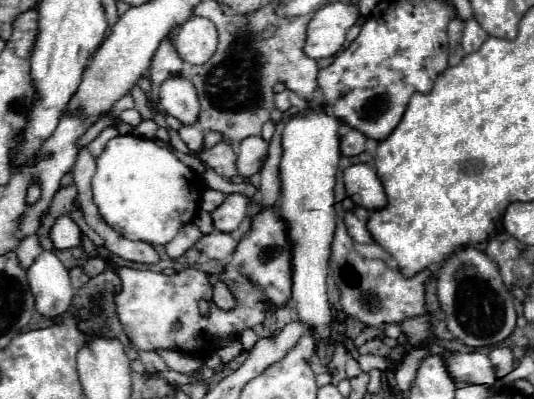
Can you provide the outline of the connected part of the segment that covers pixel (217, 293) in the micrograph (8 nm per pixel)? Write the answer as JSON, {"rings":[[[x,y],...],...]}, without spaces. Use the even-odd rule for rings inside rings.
{"rings":[[[212,280],[212,284],[214,284],[214,302],[220,306],[220,308],[224,308],[224,310],[230,310],[230,308],[234,308],[234,296],[230,294],[230,290],[228,290],[228,286],[224,284],[224,282],[220,282],[220,280]]]}

